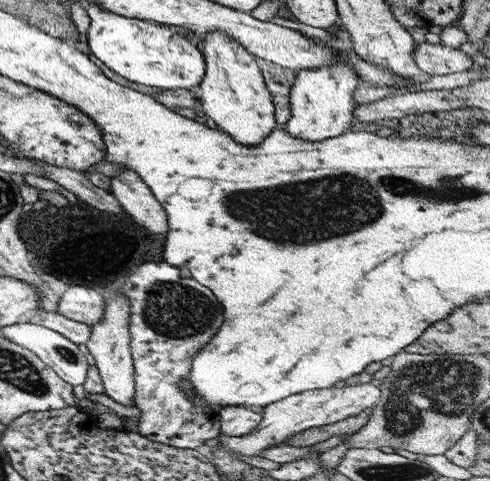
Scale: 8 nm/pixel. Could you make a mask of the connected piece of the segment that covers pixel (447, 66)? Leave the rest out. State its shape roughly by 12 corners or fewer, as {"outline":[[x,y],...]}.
{"outline":[[415,43],[413,62],[426,76],[472,68],[460,49]]}

